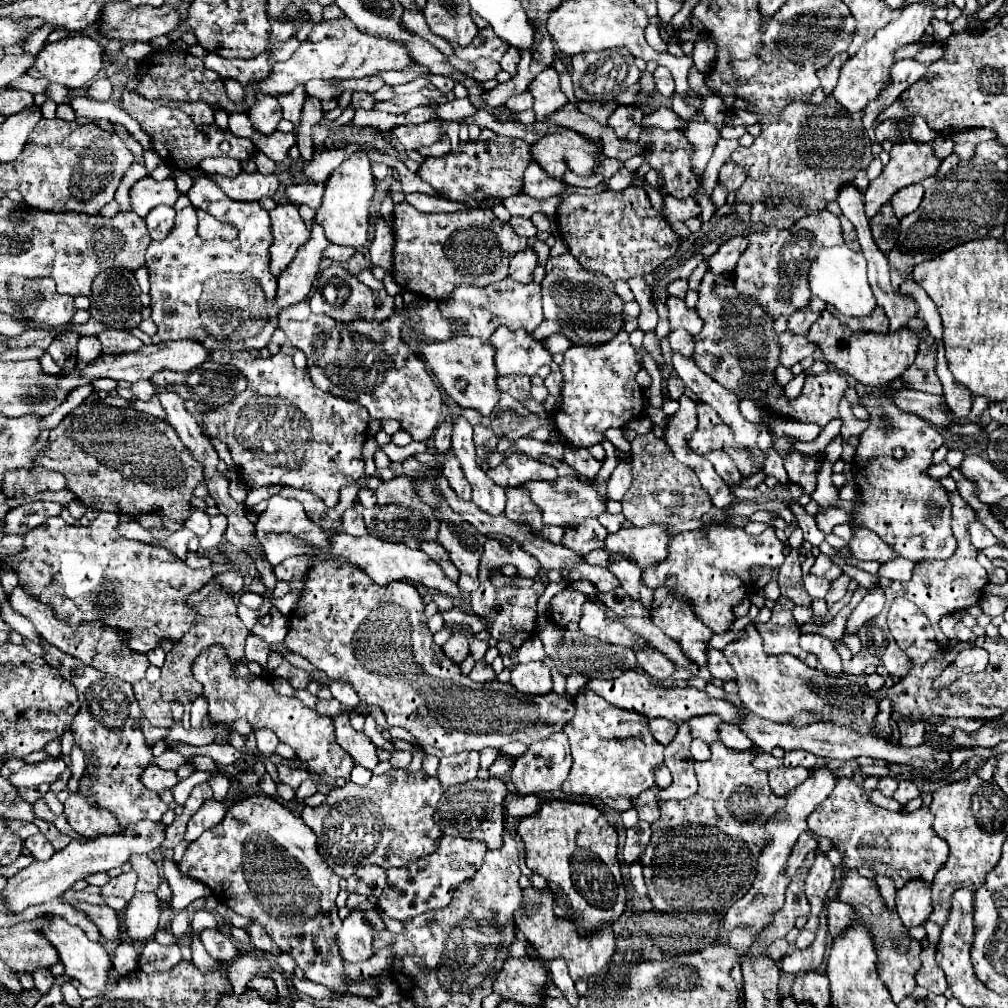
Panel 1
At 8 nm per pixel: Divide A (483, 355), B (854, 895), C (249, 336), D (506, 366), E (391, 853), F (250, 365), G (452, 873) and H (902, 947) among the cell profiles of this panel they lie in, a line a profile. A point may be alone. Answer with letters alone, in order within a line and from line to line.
A
B H
C
D
E
F
G

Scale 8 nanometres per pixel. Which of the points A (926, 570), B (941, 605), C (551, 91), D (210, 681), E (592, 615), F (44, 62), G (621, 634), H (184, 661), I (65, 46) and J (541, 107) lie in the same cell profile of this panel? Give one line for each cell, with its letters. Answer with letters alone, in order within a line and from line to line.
A B
C J
D
E G
F I
H

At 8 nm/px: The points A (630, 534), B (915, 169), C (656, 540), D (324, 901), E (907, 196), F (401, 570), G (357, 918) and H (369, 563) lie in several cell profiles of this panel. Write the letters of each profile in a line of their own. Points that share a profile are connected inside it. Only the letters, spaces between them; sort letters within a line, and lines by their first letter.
A C
B
D
E
F H
G

